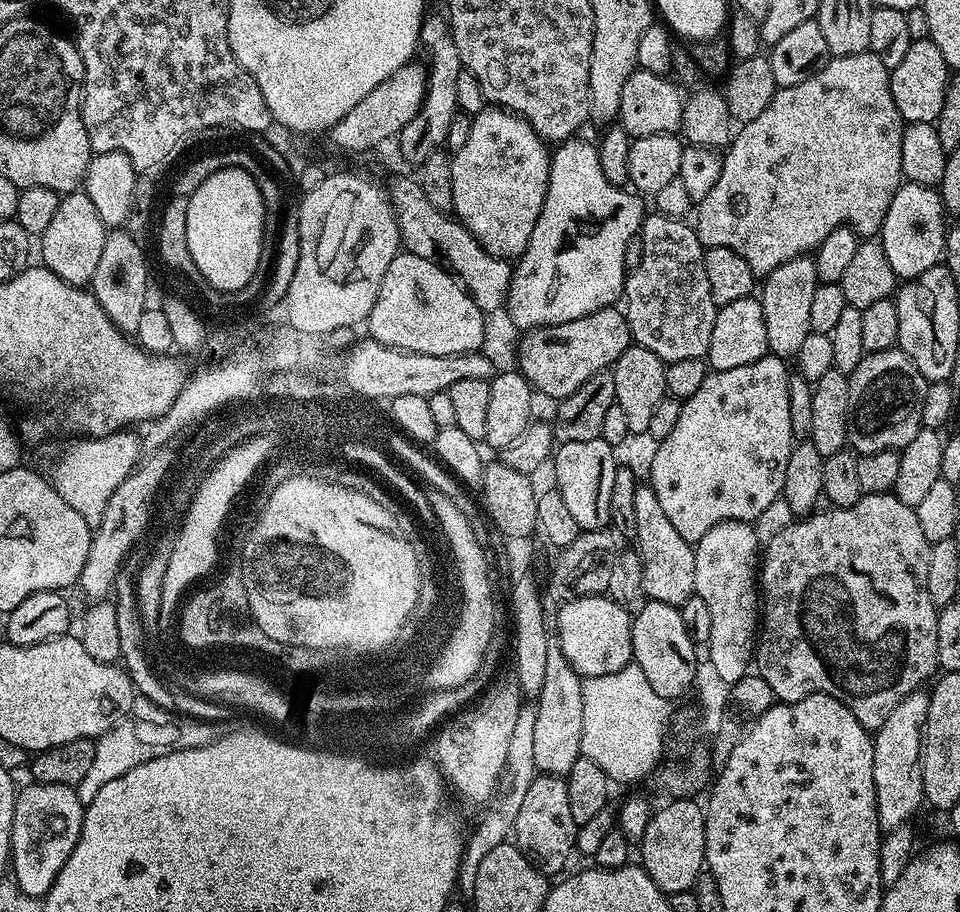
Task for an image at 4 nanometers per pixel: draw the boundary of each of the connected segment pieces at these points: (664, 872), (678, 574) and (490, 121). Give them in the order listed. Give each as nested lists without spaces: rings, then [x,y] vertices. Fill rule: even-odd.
[[[672,798],[667,801],[669,804],[665,808],[657,807],[653,811],[650,818],[650,826],[646,826],[646,834],[642,834],[642,838],[638,842],[638,848],[640,848],[640,860],[644,872],[648,875],[653,882],[662,889],[665,894],[671,894],[673,892],[687,892],[695,889],[697,878],[705,871],[706,865],[704,863],[704,851],[706,850],[706,826],[704,825],[704,808],[701,805],[696,805],[697,802],[692,798]]]
[[[641,483],[636,489],[634,494],[634,522],[636,523],[634,541],[636,540],[637,544],[635,547],[638,549],[642,562],[642,579],[645,582],[647,599],[666,602],[670,606],[680,609],[696,590],[694,586],[696,550],[693,545],[686,542],[686,538],[682,538],[682,534],[678,534],[678,530],[674,530],[674,525],[670,523],[670,518],[666,518],[662,505],[658,503],[658,494],[654,494],[651,483]]]
[[[486,106],[471,119],[469,137],[450,160],[454,188],[452,212],[487,252],[505,258],[518,258],[526,250],[530,234],[534,234],[534,222],[538,222],[538,214],[542,214],[542,206],[546,202],[552,165],[549,145],[523,118],[504,108]]]

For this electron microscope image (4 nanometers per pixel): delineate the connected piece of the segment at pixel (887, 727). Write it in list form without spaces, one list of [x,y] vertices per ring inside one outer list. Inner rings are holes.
[[[917,689],[890,712],[873,737],[874,794],[878,806],[878,822],[885,833],[911,821],[911,816],[919,810],[920,804],[922,808],[925,803],[920,750],[928,709],[928,692]]]

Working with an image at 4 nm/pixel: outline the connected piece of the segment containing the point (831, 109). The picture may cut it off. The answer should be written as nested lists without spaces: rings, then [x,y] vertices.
[[[859,52],[849,56],[837,56],[829,59],[828,65],[818,74],[806,78],[806,82],[798,82],[798,86],[790,86],[777,90],[770,106],[758,114],[750,123],[743,125],[733,135],[731,144],[728,145],[722,156],[722,174],[718,174],[718,182],[706,194],[706,198],[698,201],[695,209],[697,220],[694,227],[698,239],[704,248],[714,246],[726,246],[726,250],[734,250],[734,254],[742,254],[750,266],[750,270],[758,278],[763,278],[772,273],[775,268],[782,266],[782,262],[788,262],[799,256],[807,256],[815,253],[820,243],[835,228],[849,227],[856,231],[861,238],[872,238],[877,235],[886,218],[886,210],[890,210],[890,202],[894,202],[894,194],[902,183],[902,134],[906,123],[898,114],[898,106],[894,106],[894,98],[890,94],[890,82],[888,81],[890,69],[882,66],[874,53]]]

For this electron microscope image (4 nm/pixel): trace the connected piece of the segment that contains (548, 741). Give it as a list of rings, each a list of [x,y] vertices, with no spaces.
[[[552,646],[546,661],[544,686],[536,699],[534,762],[537,773],[567,777],[582,750],[584,680],[566,662],[558,646]]]

